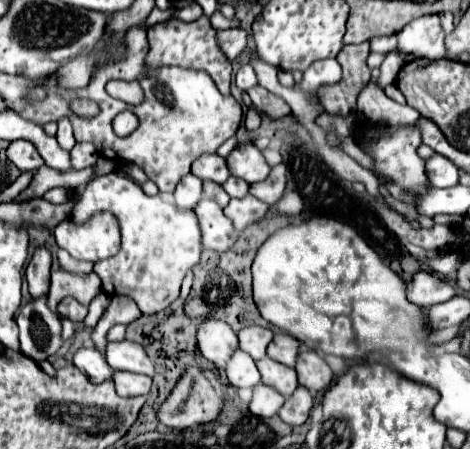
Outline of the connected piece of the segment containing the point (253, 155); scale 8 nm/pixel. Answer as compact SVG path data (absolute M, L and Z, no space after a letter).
M244 143L238 145L228 157L226 157L226 165L230 169L230 173L234 177L246 179L248 183L256 183L268 177L270 173L270 165L266 163L264 155L252 145L252 143Z

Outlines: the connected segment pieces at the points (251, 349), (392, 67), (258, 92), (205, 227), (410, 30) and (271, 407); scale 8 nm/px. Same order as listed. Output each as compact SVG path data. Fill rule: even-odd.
M244 327L238 331L238 349L246 351L254 361L266 357L266 347L272 339L272 331L266 327Z
M390 53L386 57L386 61L382 63L382 69L380 69L380 77L376 79L376 85L380 89L386 89L388 85L396 83L396 77L398 77L398 71L402 69L402 59L396 55L396 53Z
M260 85L252 87L252 89L248 91L248 95L250 95L250 99L252 99L252 103L254 103L256 109L268 113L268 115L274 117L274 119L276 119L276 117L286 117L286 115L290 115L290 111L292 111L290 105L288 105L282 97L270 93L268 89L264 89L264 87L260 87Z
M202 199L194 207L194 213L198 217L202 245L206 249L226 251L228 247L234 245L238 233L234 231L234 225L230 225L230 219L226 219L226 215L218 207L218 203L214 203L210 199Z
M422 15L410 21L398 35L398 49L424 59L446 57L444 29L438 15Z
M258 383L258 387L254 387L250 411L258 417L274 417L280 411L282 403L284 403L284 397L278 391L266 387L264 383Z

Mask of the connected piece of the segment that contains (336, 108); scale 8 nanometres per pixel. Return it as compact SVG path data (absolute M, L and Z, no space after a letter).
M360 43L360 45L344 45L336 57L336 61L342 67L342 79L334 85L322 85L318 89L318 99L324 111L332 115L350 115L356 111L356 97L358 93L370 83L370 67L366 67L366 59L370 55L370 43Z

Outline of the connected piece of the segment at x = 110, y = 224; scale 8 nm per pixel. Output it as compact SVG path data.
M104 211L94 213L88 221L76 223L72 217L58 223L54 229L58 247L66 249L80 261L102 261L114 257L120 251L120 227L118 219Z

